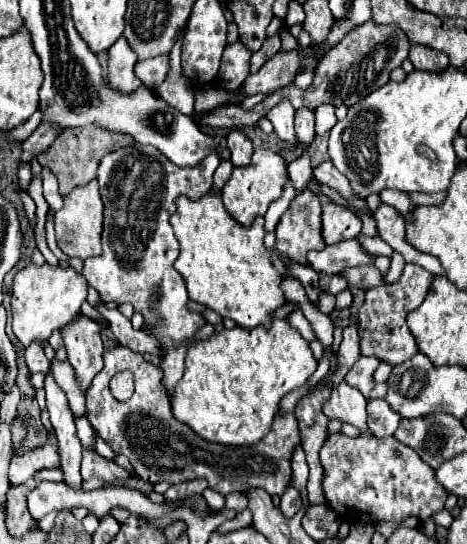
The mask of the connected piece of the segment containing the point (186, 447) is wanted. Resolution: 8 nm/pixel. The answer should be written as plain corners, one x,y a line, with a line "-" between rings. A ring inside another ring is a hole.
125,346
103,352
105,366
93,378
87,398
87,420
93,430
109,442
115,454
123,454
131,460
135,474
151,484
169,482
179,484
185,480
205,478
209,488
227,496
231,492
247,492
251,488
263,488
267,494
285,492
291,476
291,454
299,440
297,418
293,414
277,412
271,432
255,446
223,446
199,438
187,424
179,422
171,414
169,396
163,388
163,370
153,362
145,362
139,352
-
121,370
131,370
135,376
135,394
127,402
117,402
109,392
109,378

